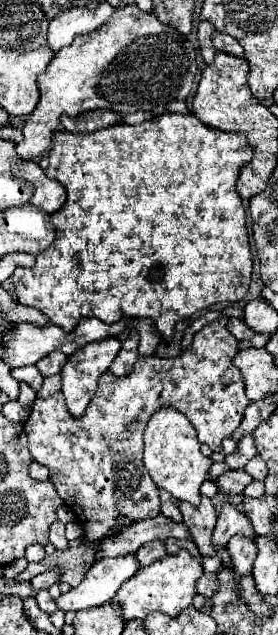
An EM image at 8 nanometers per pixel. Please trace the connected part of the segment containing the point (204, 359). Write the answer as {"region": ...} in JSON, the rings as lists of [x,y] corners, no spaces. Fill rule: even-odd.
{"region":[[[220,317],[214,323],[206,325],[202,331],[194,335],[192,345],[174,359],[160,359],[160,357],[138,357],[134,363],[134,369],[126,377],[116,377],[110,371],[106,371],[100,377],[96,395],[92,397],[84,417],[72,417],[66,409],[62,391],[54,393],[52,397],[40,401],[36,399],[32,405],[32,415],[24,423],[24,431],[28,437],[28,449],[36,463],[50,469],[50,481],[58,489],[60,499],[64,505],[68,505],[76,519],[80,521],[84,529],[84,541],[92,543],[108,533],[112,533],[118,517],[128,517],[130,523],[156,517],[160,515],[160,497],[158,487],[146,473],[146,467],[142,465],[142,435],[150,421],[150,417],[162,409],[172,407],[188,417],[192,427],[198,433],[200,443],[206,443],[212,451],[222,449],[222,439],[232,435],[234,429],[240,425],[244,409],[248,407],[250,399],[244,393],[244,379],[242,373],[232,365],[234,355],[240,351],[238,341],[230,331],[226,329],[228,317]]]}

